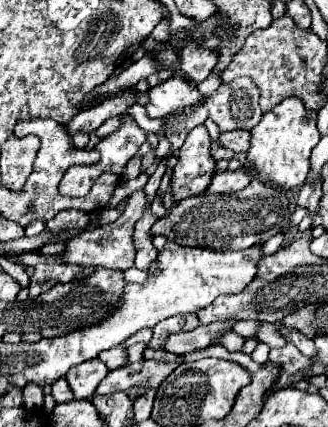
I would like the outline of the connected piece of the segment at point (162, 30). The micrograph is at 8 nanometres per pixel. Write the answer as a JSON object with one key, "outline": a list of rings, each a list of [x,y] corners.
{"outline":[[[163,18],[161,22],[153,30],[153,32],[151,33],[151,36],[156,41],[167,41],[171,36],[169,24],[170,24],[170,19]]]}

